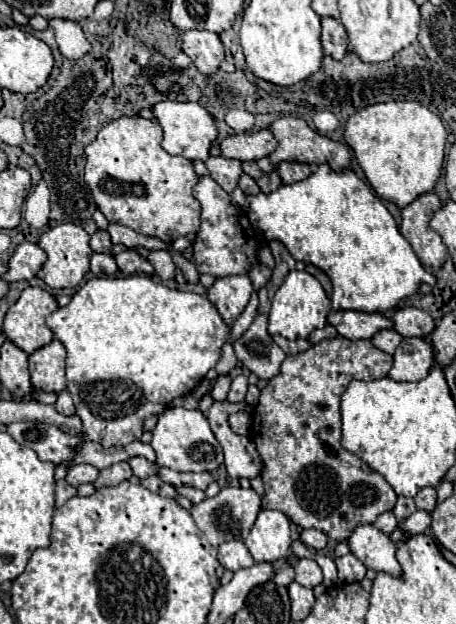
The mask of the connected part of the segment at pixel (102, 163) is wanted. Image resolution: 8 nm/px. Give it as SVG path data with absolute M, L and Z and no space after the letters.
M141 116L109 122L85 148L85 182L109 222L171 244L179 236L193 238L199 230L199 202L191 196L199 176L187 158L165 152L161 140L161 126Z

